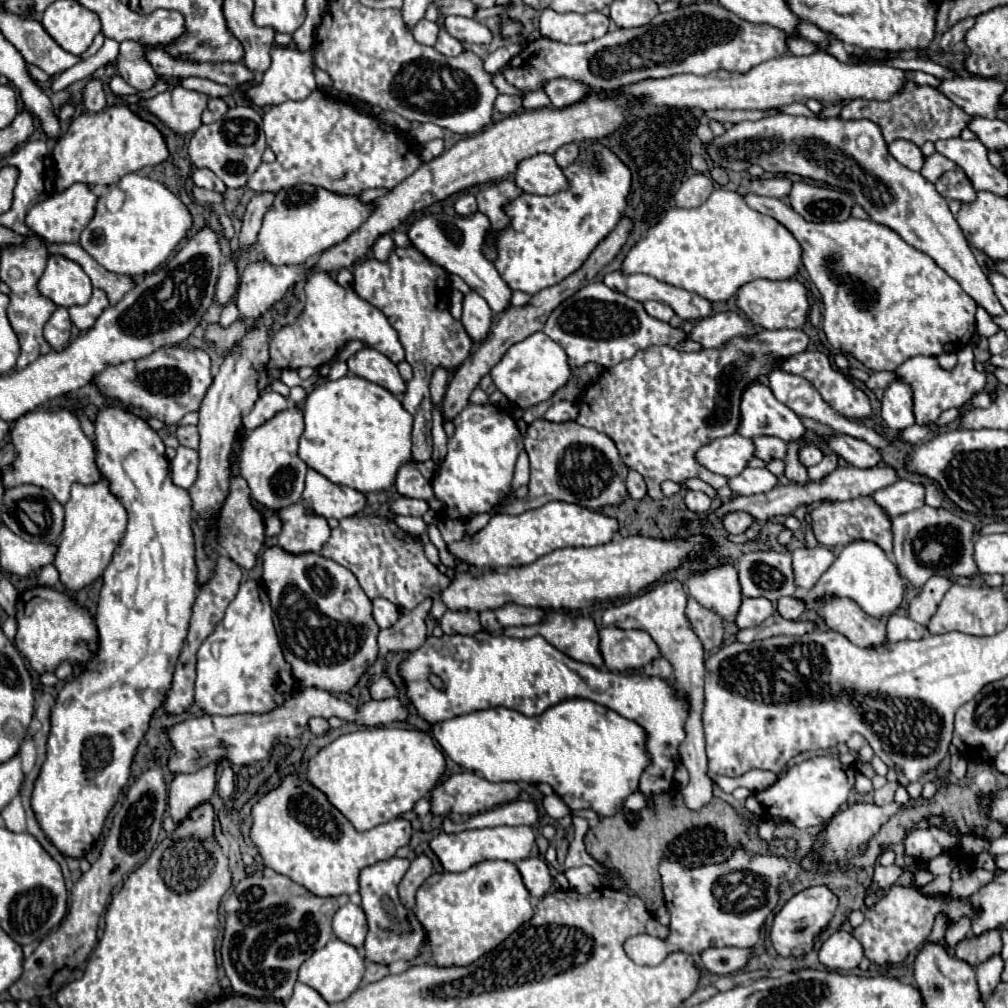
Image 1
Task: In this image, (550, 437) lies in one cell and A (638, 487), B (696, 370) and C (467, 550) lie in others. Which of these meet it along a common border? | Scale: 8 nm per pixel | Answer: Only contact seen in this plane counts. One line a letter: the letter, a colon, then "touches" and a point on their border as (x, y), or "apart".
A: touches (625, 482)
B: touches (608, 437)
C: touches (546, 503)

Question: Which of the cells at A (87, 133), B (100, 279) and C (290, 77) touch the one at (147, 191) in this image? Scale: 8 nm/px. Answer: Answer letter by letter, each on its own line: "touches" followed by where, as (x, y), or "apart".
A: touches (126, 174)
B: touches (100, 264)
C: apart

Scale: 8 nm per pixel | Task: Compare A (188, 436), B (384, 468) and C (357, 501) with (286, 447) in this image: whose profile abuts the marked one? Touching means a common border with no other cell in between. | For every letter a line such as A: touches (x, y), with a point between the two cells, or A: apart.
A: apart
B: touches (301, 438)
C: touches (303, 484)

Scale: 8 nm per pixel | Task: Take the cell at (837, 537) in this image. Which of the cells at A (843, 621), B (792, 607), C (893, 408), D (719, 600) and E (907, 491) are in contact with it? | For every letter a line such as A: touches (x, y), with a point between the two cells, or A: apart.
A: apart
B: apart
C: apart
D: apart
E: touches (881, 506)

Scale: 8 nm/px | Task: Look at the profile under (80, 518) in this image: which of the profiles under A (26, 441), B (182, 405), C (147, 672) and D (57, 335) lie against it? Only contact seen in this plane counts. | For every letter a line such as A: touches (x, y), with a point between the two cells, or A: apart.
A: touches (82, 483)
B: apart
C: touches (126, 524)
D: apart

